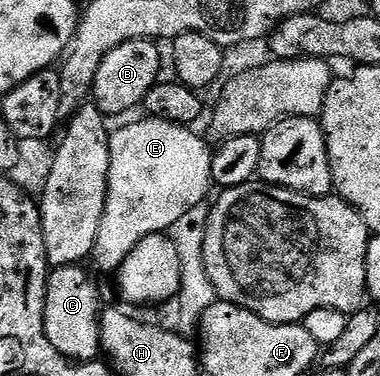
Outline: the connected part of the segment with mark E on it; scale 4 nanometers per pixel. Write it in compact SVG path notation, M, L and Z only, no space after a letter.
M141 118L142 120L134 120L131 124L126 124L123 128L113 129L110 132L110 169L108 170L108 186L106 187L106 213L100 222L100 230L96 234L96 242L94 243L94 251L92 260L95 260L104 271L110 274L117 273L121 264L128 258L133 248L148 235L156 235L158 233L169 233L170 227L174 222L183 217L192 206L205 201L212 189L212 148L209 143L201 135L194 133L193 127L184 124L173 124L167 120L156 120L153 118Z

